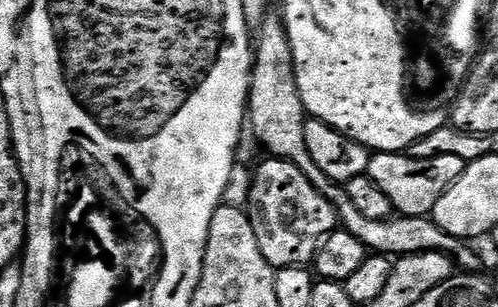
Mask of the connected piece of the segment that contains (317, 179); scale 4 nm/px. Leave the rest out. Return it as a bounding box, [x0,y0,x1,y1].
[246,16,480,272]

